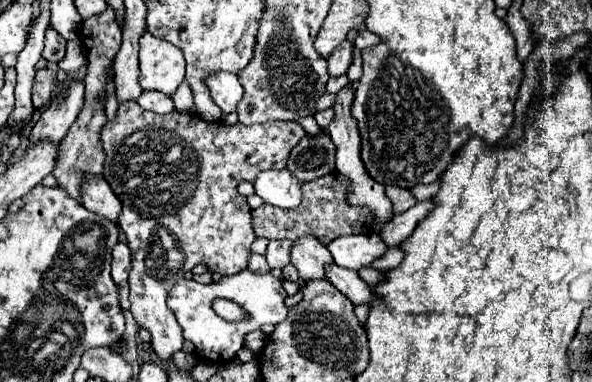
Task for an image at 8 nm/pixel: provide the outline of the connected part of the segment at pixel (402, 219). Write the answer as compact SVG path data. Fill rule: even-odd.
M425 200L425 202L417 202L413 208L409 208L403 214L395 214L381 230L381 240L385 242L385 246L393 248L399 242L403 242L403 238L407 238L411 234L411 230L415 230L419 218L425 218L427 210L433 210L435 202L433 200Z

